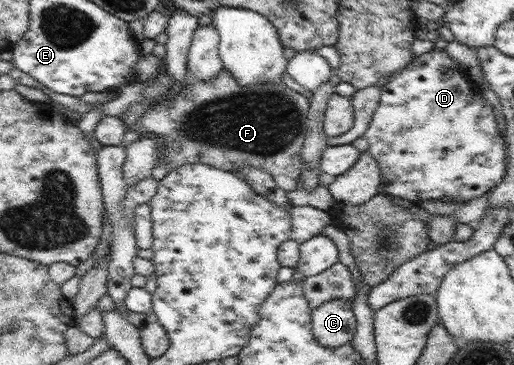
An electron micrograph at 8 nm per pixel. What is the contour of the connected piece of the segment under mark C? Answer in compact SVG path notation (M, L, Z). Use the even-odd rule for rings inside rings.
M334 299L311 310L313 336L320 345L341 347L351 343L357 330L353 300Z

